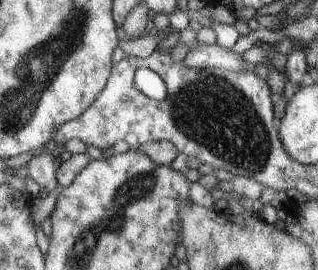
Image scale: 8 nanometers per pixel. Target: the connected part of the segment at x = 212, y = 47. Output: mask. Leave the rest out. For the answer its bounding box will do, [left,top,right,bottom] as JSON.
[182,43,254,71]

